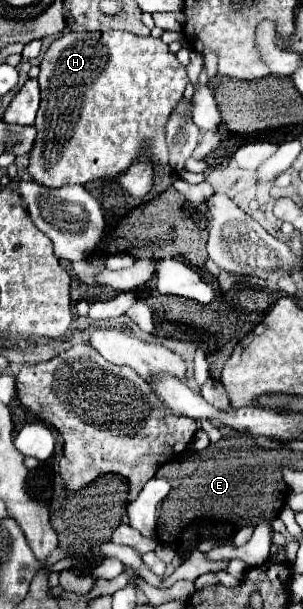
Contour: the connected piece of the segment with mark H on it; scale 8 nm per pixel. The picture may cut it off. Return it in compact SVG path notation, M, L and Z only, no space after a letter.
M68 32L68 34L62 34L46 50L46 54L40 62L38 82L40 82L40 92L42 92L40 110L38 110L38 116L34 122L38 128L38 136L36 136L36 148L32 150L30 166L28 166L28 172L32 174L32 178L38 184L50 186L50 188L60 188L66 184L86 184L96 178L116 178L118 174L126 172L142 156L150 158L152 162L158 162L158 164L168 164L168 148L164 144L164 124L166 124L172 108L176 106L176 100L182 98L184 88L188 84L188 76L186 76L184 66L176 60L176 56L168 50L168 46L160 38L136 36L132 32Z

